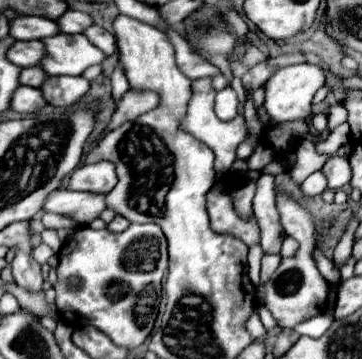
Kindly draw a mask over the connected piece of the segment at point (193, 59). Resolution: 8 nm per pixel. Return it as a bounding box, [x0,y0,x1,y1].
[167,30,221,80]

